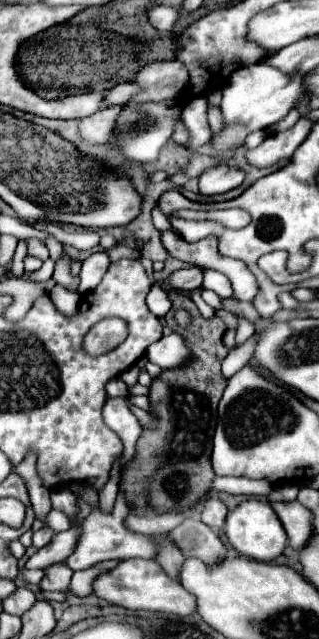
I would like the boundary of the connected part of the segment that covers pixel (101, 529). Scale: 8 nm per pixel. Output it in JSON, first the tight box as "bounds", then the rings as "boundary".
{"bounds":[65,484,159,571],"boundary":[[[81,484],[76,495],[87,501],[92,506],[92,511],[89,513],[89,517],[83,521],[83,531],[81,531],[77,549],[71,553],[71,557],[65,559],[65,563],[73,571],[87,569],[87,567],[91,567],[91,565],[95,565],[99,561],[105,561],[105,559],[117,559],[117,561],[127,561],[127,559],[135,559],[135,557],[149,559],[149,561],[157,559],[157,555],[159,555],[157,539],[153,535],[141,535],[141,533],[131,531],[129,527],[125,527],[129,507],[123,501],[123,490],[121,488],[118,491],[117,501],[115,501],[115,507],[113,507],[111,513],[101,511],[99,508],[99,495],[93,487]]]}

